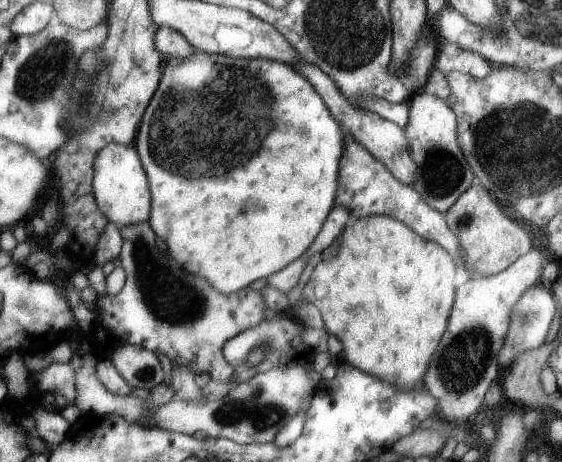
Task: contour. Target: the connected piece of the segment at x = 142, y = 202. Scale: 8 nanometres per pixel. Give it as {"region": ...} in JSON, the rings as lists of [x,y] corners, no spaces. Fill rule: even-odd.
{"region":[[[108,144],[101,149],[93,173],[93,194],[101,212],[119,227],[148,221],[152,209],[149,180],[136,146]]]}

